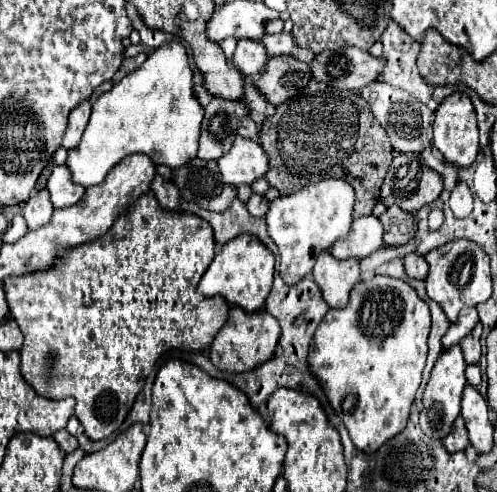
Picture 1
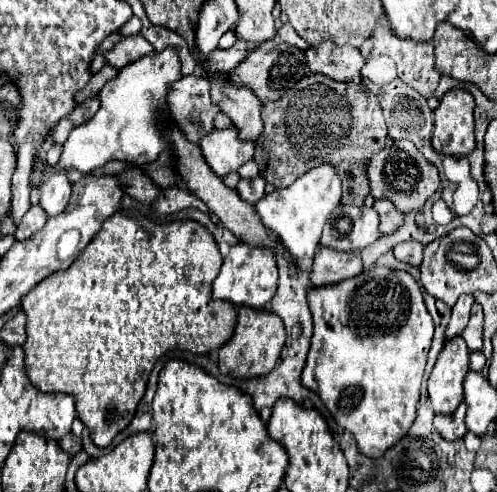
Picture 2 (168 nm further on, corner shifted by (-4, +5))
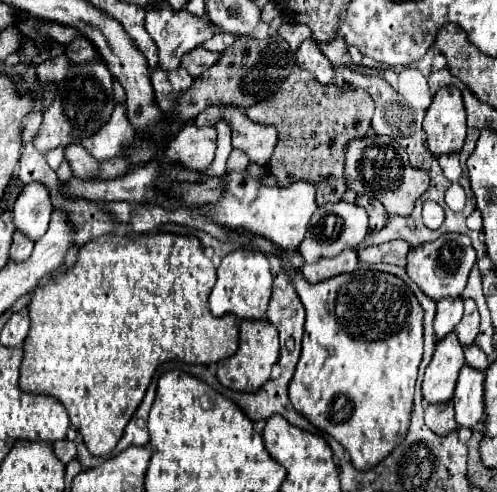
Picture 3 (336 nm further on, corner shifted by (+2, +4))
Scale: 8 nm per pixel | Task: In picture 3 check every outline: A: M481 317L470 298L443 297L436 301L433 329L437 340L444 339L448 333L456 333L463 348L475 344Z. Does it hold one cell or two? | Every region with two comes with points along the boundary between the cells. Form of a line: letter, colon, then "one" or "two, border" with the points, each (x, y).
A: two, border (463, 298), (462, 315), (453, 331)

